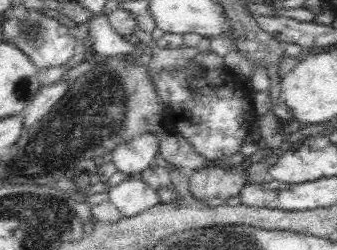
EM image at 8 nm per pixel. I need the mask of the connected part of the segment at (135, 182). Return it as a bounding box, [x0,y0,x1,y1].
[109,178,161,217]

